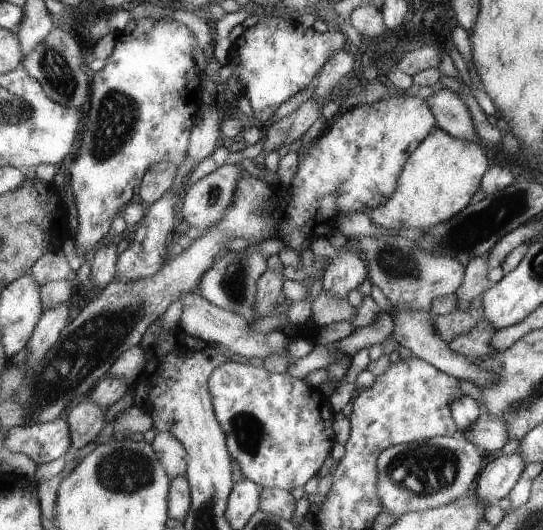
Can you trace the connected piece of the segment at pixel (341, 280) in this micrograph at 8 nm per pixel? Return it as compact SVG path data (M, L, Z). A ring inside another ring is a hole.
M317 238L309 243L314 256L329 258L329 265L323 277L325 292L335 298L347 298L355 289L369 278L369 270L362 254L355 252L351 246L344 245L334 249L327 238Z

